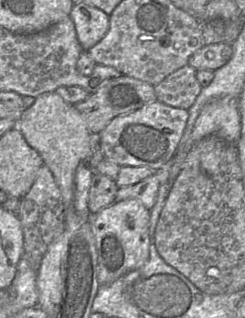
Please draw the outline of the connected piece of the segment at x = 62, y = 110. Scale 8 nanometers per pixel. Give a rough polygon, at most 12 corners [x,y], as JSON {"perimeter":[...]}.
{"perimeter":[[37,96],[17,128],[74,208],[75,173],[100,146],[74,104]]}

